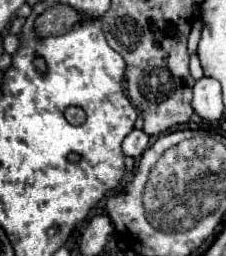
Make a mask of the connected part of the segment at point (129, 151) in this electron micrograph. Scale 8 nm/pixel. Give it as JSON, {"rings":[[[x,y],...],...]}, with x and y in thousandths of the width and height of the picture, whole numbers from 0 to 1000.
{"rings":[[[584,504],[584,512],[558,527],[549,559],[540,559],[549,605],[575,605],[575,613],[611,621],[611,613],[637,598],[637,582],[655,574],[655,559],[664,559],[664,535],[655,535],[637,512]]]}

